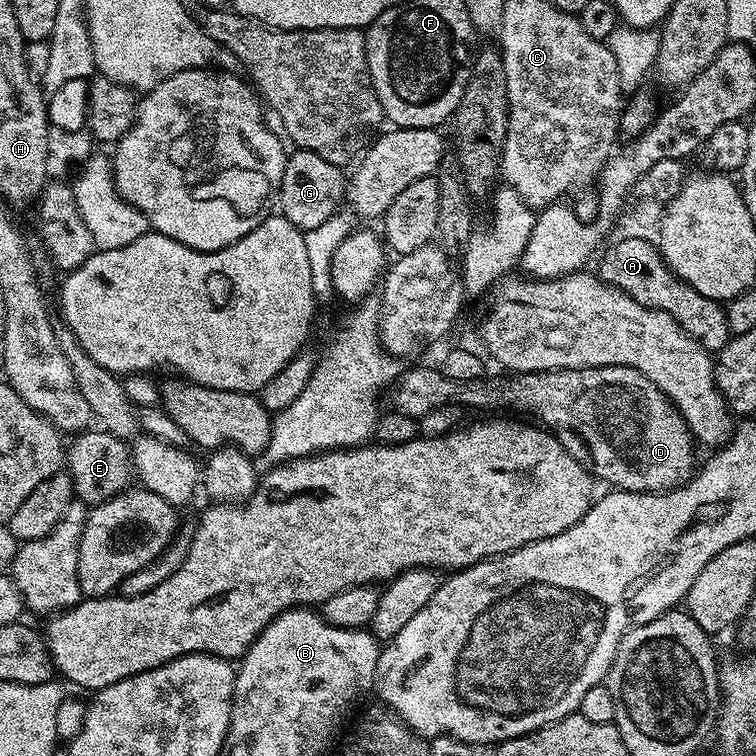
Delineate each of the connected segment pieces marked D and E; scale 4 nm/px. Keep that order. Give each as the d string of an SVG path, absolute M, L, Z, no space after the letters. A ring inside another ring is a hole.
M598 366L500 375L504 376L489 375L470 382L458 382L454 378L446 378L439 367L405 367L390 389L391 407L397 412L417 418L428 416L435 408L444 408L452 403L469 404L472 408L521 408L524 412L533 412L537 421L545 420L540 422L547 425L552 435L560 439L562 447L583 468L588 469L597 481L605 480L613 489L626 492L668 492L692 479L698 464L696 452L692 449L692 431L688 429L688 423L672 399L658 390L658 386L654 386L646 374L638 374L638 370L630 366Z
M90 428L79 433L66 450L66 470L72 479L73 493L84 504L95 506L125 491L133 481L131 451L118 436L101 428Z

